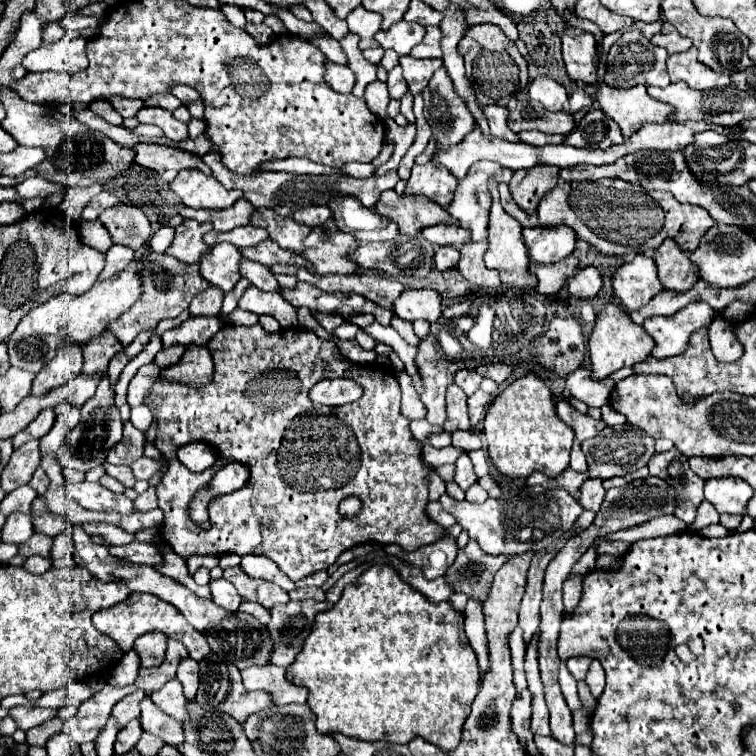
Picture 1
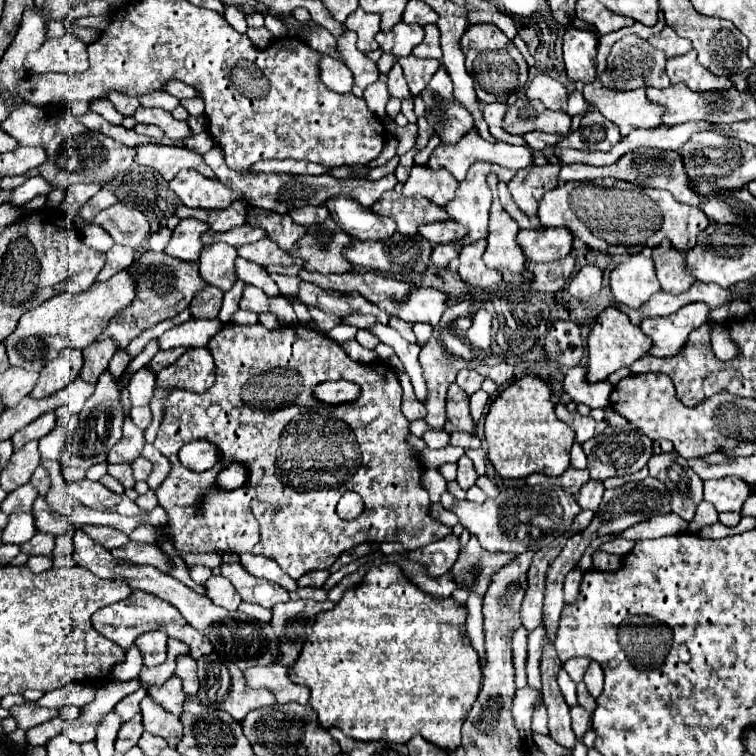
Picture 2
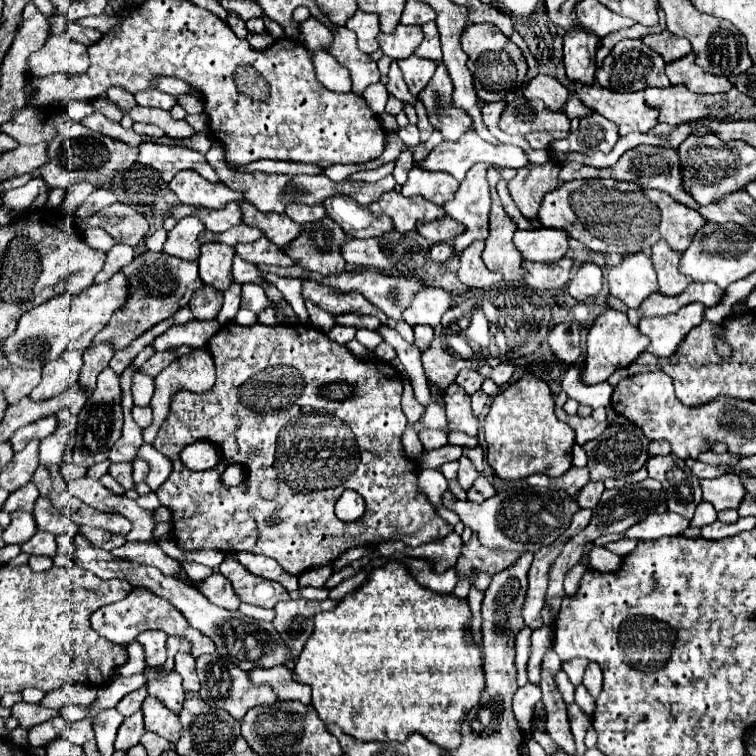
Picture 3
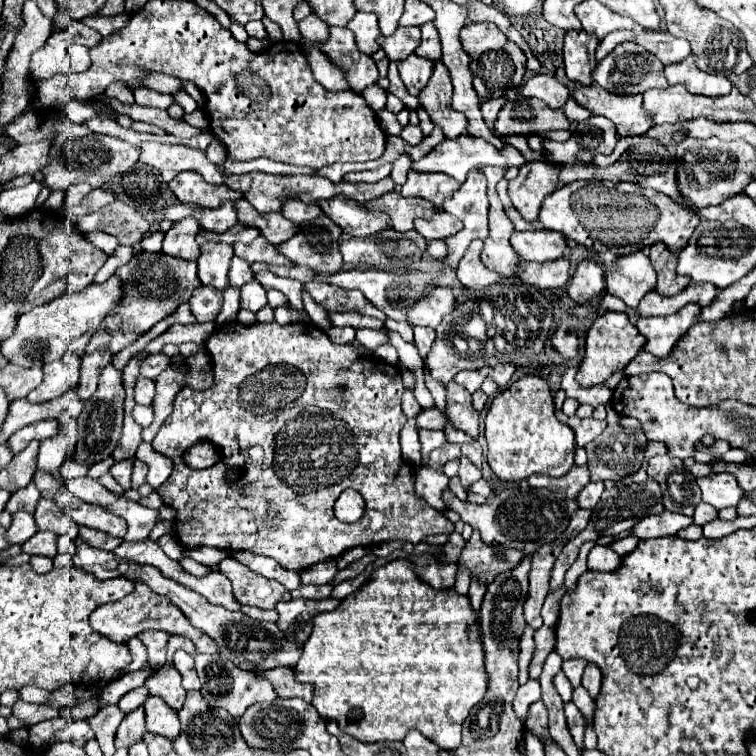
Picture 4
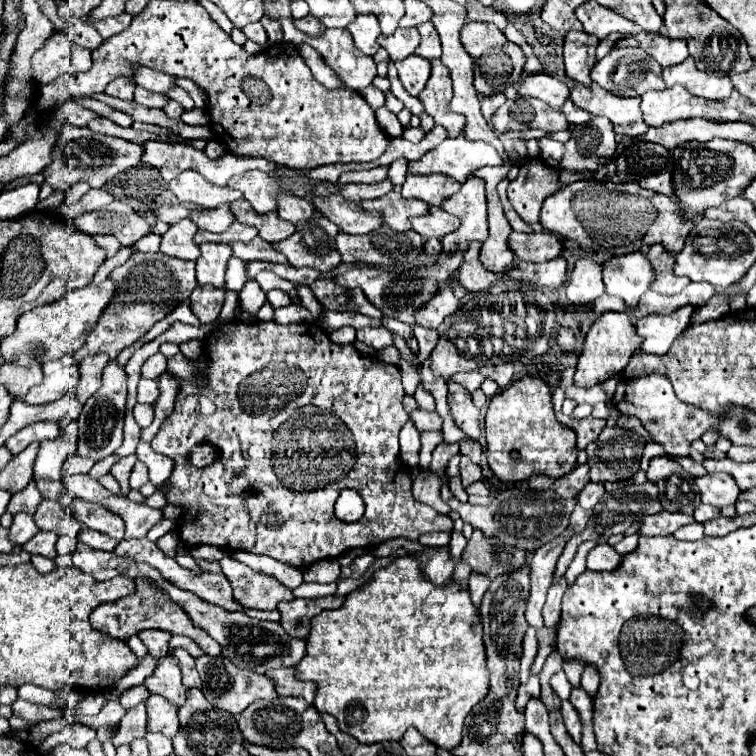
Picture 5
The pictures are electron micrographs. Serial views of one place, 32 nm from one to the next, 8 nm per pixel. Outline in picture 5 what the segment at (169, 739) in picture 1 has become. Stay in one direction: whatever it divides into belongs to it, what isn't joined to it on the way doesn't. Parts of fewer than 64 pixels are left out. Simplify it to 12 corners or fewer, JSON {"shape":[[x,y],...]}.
{"shape":[[158,694],[146,700],[148,732],[178,732],[176,704]]}

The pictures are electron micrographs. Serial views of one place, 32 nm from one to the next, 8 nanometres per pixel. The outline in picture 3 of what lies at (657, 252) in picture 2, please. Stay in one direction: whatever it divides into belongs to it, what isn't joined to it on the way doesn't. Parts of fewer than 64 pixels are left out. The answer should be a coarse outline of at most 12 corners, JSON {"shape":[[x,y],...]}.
{"shape":[[660,240],[652,246],[658,290],[684,292],[692,282],[678,272],[680,252]]}

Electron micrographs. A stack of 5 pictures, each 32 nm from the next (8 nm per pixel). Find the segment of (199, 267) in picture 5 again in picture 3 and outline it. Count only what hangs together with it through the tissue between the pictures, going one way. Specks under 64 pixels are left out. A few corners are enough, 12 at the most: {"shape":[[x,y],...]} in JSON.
{"shape":[[202,244],[200,280],[224,292],[234,248]]}

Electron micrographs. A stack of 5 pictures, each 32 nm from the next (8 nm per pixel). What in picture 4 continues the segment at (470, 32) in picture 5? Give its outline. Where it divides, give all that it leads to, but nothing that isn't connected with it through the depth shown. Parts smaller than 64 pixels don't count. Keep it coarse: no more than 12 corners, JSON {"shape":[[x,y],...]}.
{"shape":[[466,24],[480,98],[502,96],[526,72],[524,52],[496,24]]}

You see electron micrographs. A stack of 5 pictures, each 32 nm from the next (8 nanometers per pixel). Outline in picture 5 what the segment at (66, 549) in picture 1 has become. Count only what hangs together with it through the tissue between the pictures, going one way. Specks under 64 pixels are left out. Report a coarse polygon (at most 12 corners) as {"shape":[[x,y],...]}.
{"shape":[[60,536],[58,554],[74,554],[78,540]]}

